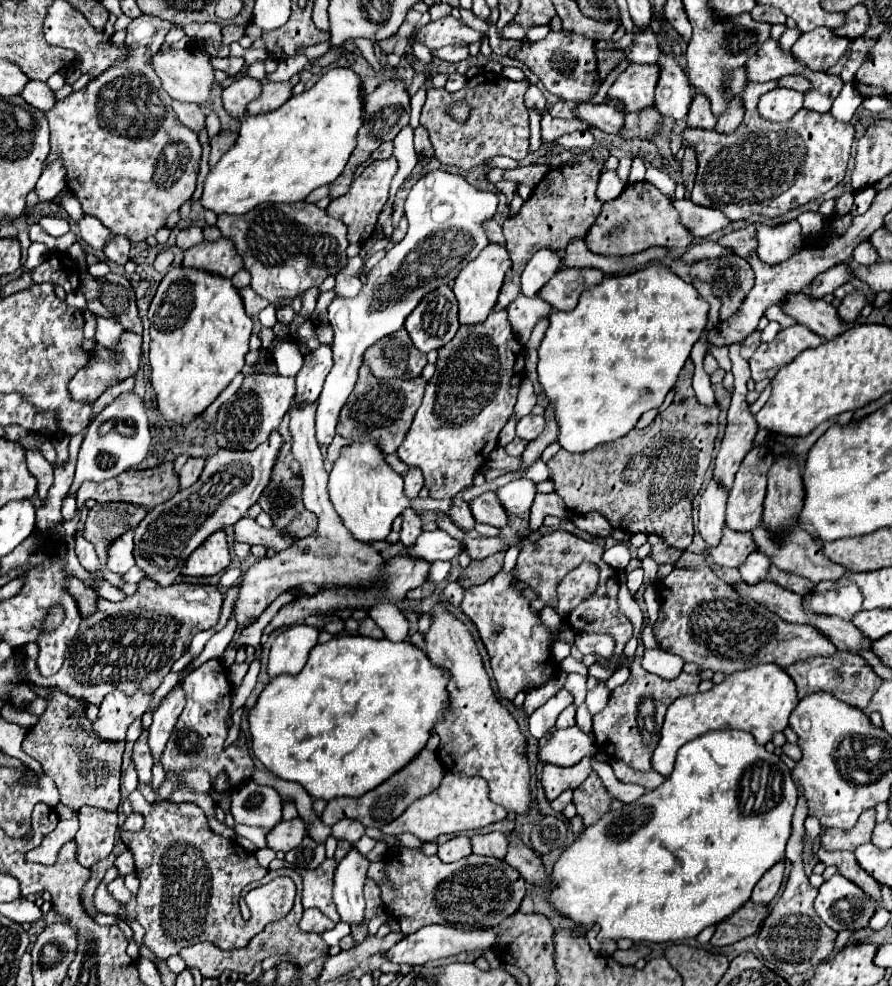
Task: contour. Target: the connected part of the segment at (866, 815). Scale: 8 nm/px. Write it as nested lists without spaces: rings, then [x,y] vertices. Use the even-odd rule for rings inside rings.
[[[868,809],[860,815],[856,827],[852,827],[850,831],[826,829],[820,843],[826,851],[856,851],[856,847],[870,841],[874,825],[876,825],[876,811]]]

